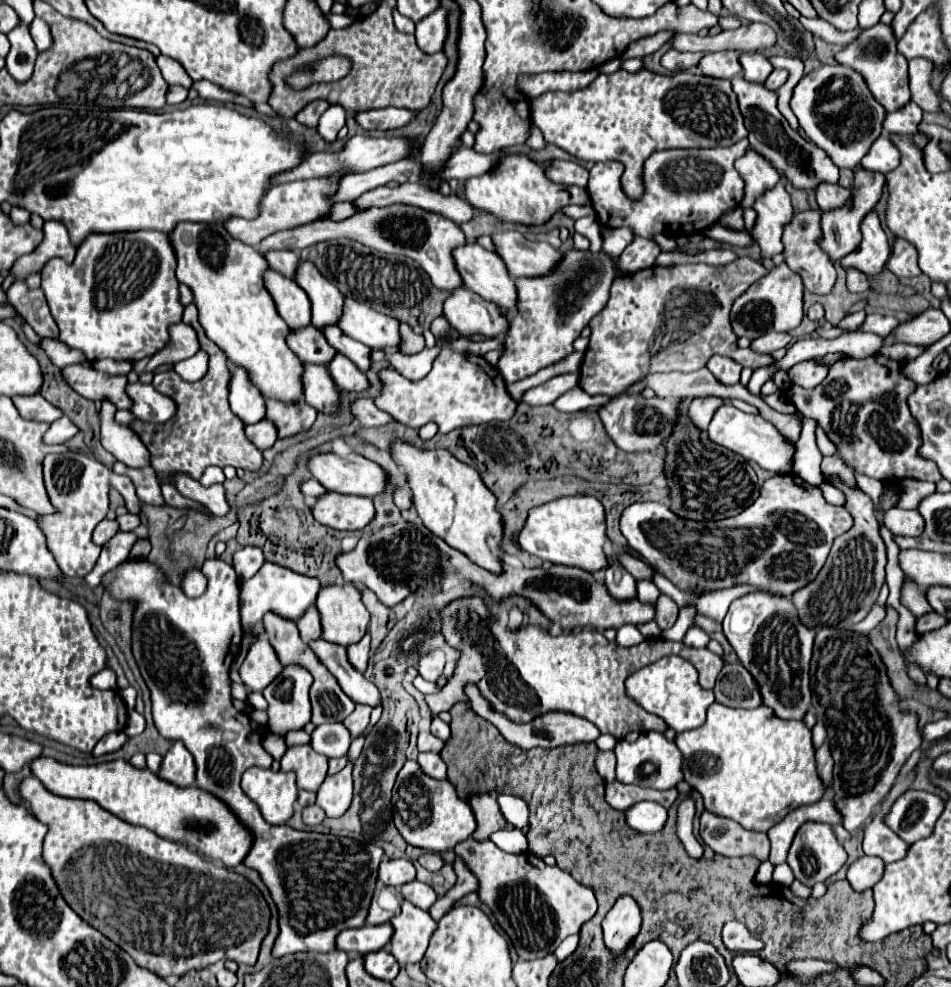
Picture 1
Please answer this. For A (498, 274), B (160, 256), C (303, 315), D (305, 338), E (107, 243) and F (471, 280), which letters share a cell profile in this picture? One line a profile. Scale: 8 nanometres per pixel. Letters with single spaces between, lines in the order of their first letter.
A F
B E
C
D

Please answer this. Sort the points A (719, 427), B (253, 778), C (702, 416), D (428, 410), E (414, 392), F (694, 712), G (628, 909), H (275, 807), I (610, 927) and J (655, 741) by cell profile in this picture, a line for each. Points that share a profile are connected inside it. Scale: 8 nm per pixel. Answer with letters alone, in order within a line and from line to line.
A
B H
C
D E
F
G I
J

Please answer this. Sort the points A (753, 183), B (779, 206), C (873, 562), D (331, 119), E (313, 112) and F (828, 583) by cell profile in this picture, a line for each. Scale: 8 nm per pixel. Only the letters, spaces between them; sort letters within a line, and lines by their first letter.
A
B
C F
D
E

